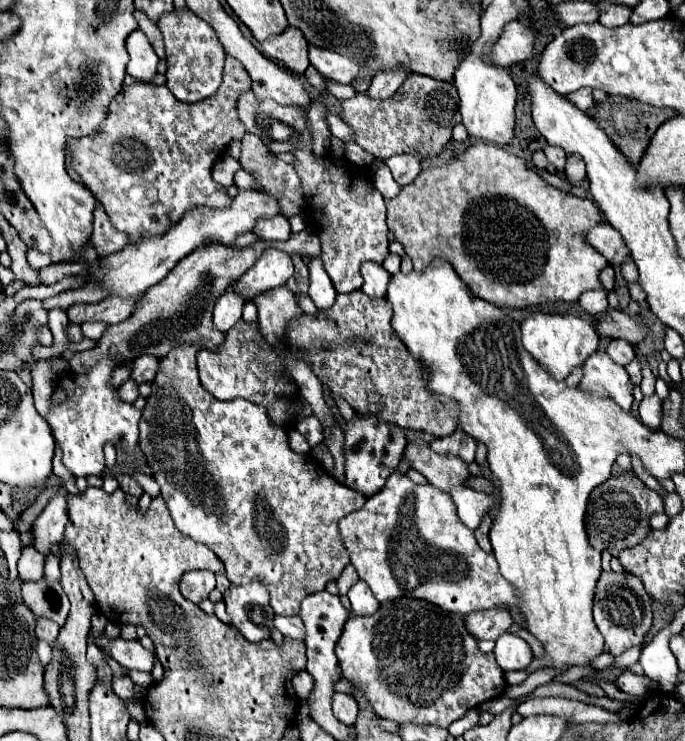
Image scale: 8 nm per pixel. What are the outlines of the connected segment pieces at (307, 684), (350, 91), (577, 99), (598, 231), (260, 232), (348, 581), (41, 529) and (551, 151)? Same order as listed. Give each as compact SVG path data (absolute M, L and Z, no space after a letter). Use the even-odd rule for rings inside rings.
M300 671L292 680L292 685L296 695L301 699L306 699L313 689L314 681L307 671Z
M328 80L327 90L341 101L350 99L356 95L356 91L351 85L341 84L334 80Z
M576 90L568 96L570 102L574 102L580 110L590 112L594 108L594 98L592 98L592 90Z
M608 222L592 226L586 232L586 242L594 246L602 256L606 256L610 264L622 264L630 256L630 250L624 246L624 240L612 226L608 226Z
M276 214L272 218L260 218L252 232L260 238L260 240L288 240L290 236L290 224L284 216Z
M350 564L350 566L346 566L346 568L344 568L344 572L340 574L340 578L336 580L338 590L340 590L340 596L342 596L342 594L346 594L346 592L348 592L348 588L350 588L356 580L358 580L358 574L356 574L354 566L352 566L352 564Z
M60 486L58 494L48 502L48 506L42 510L42 514L36 518L32 526L34 548L44 556L52 552L64 536L64 526L68 522L68 502L66 500L68 500L68 490Z
M546 146L544 148L544 154L548 158L548 162L556 168L556 170L564 170L566 166L566 152L560 150L558 146Z

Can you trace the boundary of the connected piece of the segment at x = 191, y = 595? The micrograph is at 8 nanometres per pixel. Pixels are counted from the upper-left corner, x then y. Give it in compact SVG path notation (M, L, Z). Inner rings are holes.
M210 570L186 572L180 580L180 592L194 604L200 604L216 588L216 576Z

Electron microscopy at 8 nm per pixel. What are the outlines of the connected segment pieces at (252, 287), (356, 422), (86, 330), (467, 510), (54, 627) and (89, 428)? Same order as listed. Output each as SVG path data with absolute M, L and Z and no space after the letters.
M268 248L256 260L256 264L236 280L234 292L240 294L246 302L254 300L258 294L268 292L272 288L284 286L294 274L292 258L286 252Z
M356 414L354 420L344 422L344 474L346 486L364 492L364 496L376 494L394 472L398 462L402 460L404 448L408 444L406 434L398 424L390 424L380 420L376 414Z
M85 322L81 325L82 334L86 336L86 338L92 338L92 340L100 340L102 338L102 334L106 330L106 323L99 322Z
M452 486L448 490L448 494L452 496L456 510L458 510L458 518L468 526L468 528L478 528L482 516L490 510L492 506L492 496L472 490L468 486Z
M36 616L36 636L54 644L56 636L58 636L58 630L60 626L56 622L52 622L50 618L44 618L44 616Z
M100 356L88 374L64 374L52 392L46 420L56 444L62 448L62 464L74 478L102 476L106 444L114 444L126 454L134 454L138 448L138 422L142 412L118 398L118 388L112 386L114 368L116 362L110 356Z

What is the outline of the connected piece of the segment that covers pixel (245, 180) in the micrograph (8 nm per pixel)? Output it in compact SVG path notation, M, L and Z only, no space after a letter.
M238 170L238 172L234 174L234 184L236 184L238 188L256 188L252 176L250 176L246 170Z

